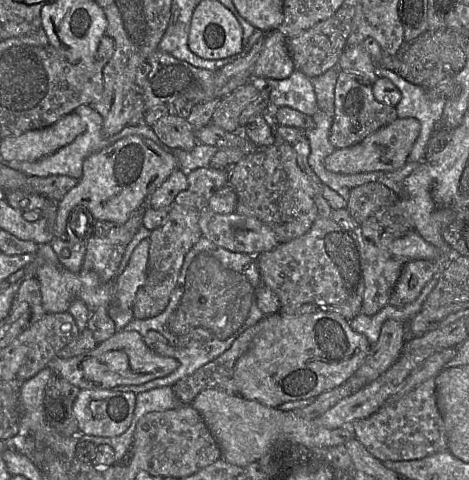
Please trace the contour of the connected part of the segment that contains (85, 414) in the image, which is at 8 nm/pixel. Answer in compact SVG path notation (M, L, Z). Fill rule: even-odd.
M112 389L79 390L72 408L81 433L111 438L127 430L135 408L135 393Z

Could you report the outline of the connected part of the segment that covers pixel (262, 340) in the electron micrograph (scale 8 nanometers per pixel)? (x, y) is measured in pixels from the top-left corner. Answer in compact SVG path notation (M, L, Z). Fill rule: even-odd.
M319 308L299 316L281 312L265 315L257 324L257 333L249 349L236 361L233 379L237 394L267 407L277 408L285 402L316 398L341 386L355 375L370 350L366 337L355 332L342 315Z

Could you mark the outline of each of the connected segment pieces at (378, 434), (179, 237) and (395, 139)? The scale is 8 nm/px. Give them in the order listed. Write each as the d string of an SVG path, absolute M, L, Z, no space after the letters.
M429 378L395 403L383 405L376 413L368 418L354 421L349 427L367 451L382 462L417 460L448 451L444 421L436 402L435 378Z
M173 204L168 210L165 223L152 230L150 234L146 281L137 291L133 305L133 315L136 319L154 317L165 310L176 286L186 254L203 236L199 226L200 212L198 210L177 204Z
M397 118L390 124L368 135L361 142L345 148L336 148L324 160L328 171L338 174L365 172L392 172L402 168L408 160L411 149L419 136L420 122L416 118Z

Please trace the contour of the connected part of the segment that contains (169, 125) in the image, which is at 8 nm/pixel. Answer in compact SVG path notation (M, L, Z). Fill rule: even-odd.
M167 114L158 119L151 128L159 140L171 149L189 151L199 143L196 131L182 116Z

